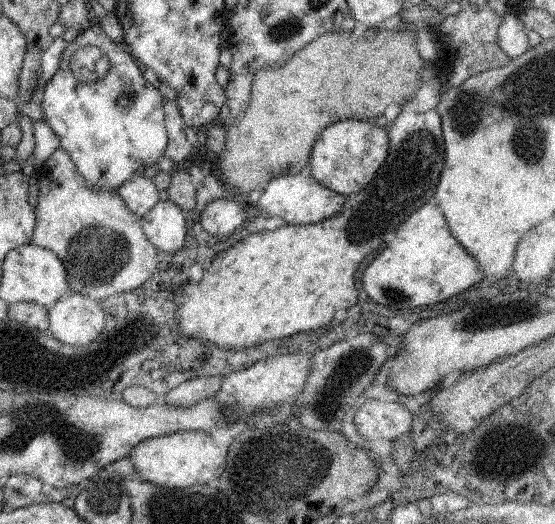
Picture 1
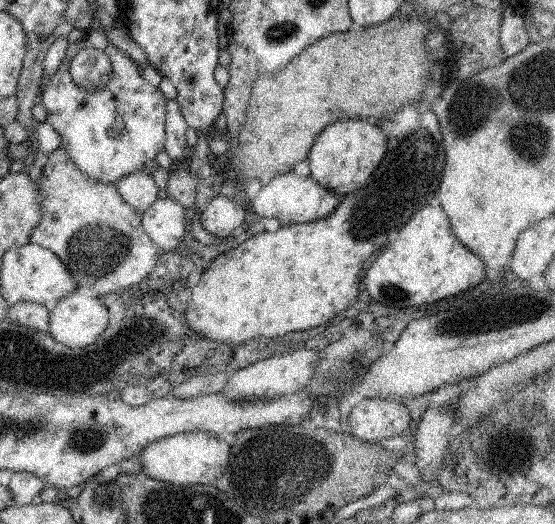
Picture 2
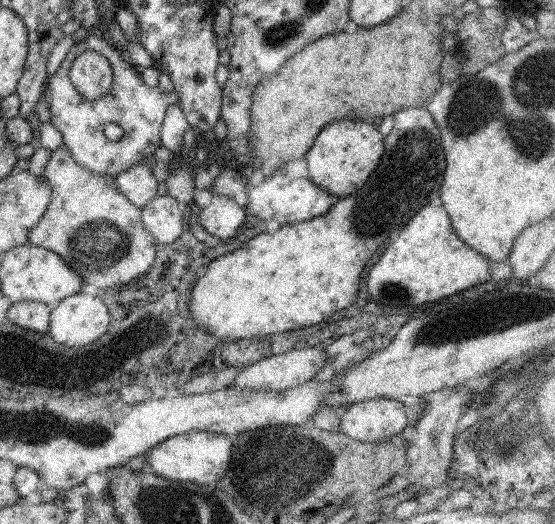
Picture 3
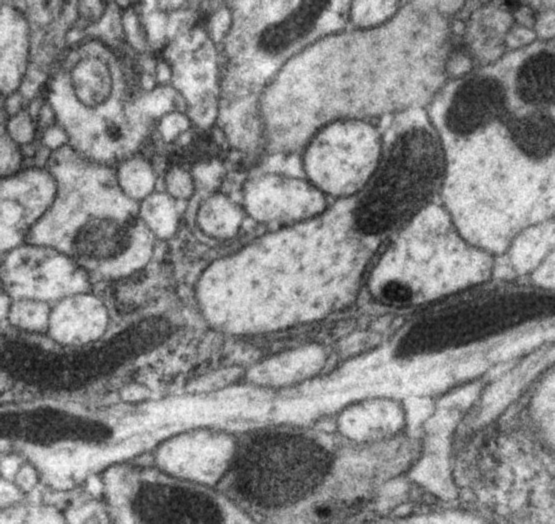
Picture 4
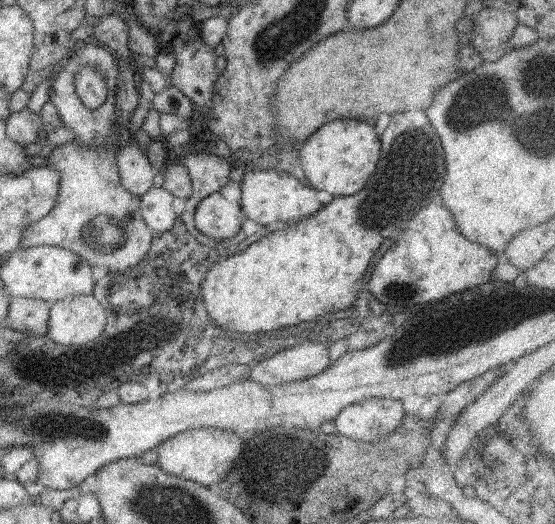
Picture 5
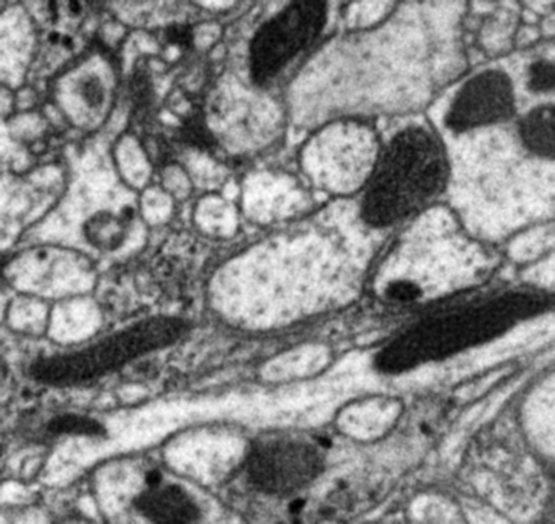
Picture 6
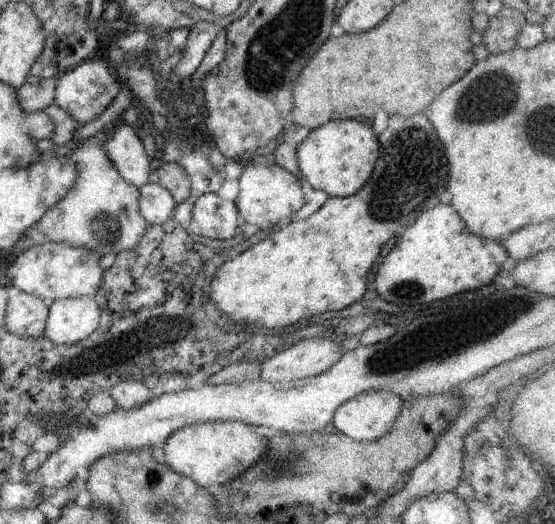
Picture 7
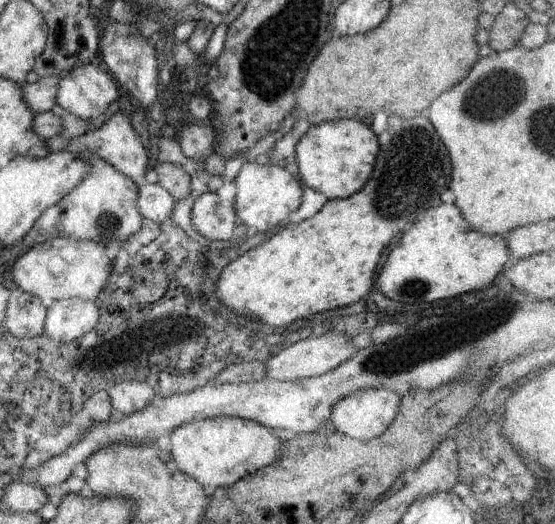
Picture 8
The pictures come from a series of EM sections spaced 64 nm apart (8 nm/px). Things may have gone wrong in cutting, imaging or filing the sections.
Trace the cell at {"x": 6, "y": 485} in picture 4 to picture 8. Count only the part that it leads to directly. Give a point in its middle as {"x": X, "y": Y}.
{"x": 24, "y": 497}

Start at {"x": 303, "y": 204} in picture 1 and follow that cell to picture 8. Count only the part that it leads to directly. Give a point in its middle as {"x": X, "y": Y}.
{"x": 266, "y": 195}

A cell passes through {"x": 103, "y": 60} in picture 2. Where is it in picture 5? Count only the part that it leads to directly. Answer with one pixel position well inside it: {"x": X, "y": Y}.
{"x": 91, "y": 87}

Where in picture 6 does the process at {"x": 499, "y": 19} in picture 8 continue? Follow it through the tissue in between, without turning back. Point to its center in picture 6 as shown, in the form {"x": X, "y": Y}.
{"x": 496, "y": 37}

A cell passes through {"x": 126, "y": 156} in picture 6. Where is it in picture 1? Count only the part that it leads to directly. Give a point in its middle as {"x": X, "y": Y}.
{"x": 140, "y": 195}

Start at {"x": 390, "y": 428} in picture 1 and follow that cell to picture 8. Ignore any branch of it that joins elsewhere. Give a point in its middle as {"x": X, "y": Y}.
{"x": 367, "y": 414}

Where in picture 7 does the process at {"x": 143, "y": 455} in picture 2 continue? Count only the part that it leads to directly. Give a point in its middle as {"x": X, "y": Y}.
{"x": 209, "y": 453}

